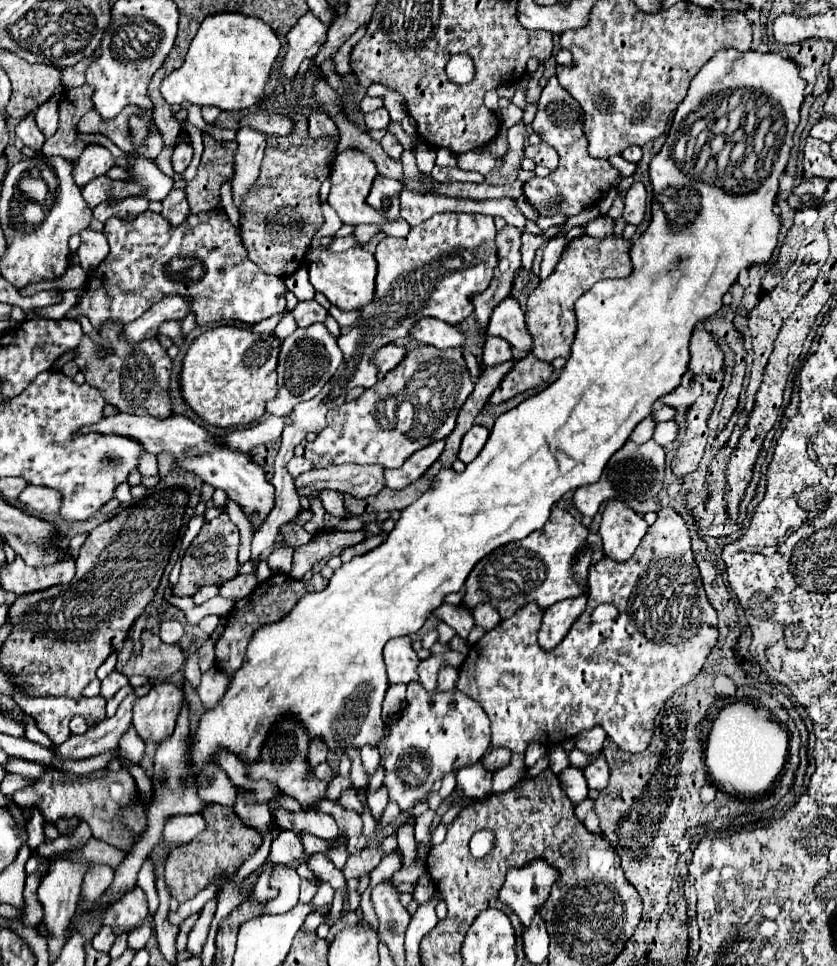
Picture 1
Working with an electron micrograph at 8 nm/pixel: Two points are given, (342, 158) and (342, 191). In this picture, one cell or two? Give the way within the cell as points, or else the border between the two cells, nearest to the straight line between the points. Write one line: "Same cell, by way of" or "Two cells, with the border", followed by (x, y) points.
Same cell, by way of (347, 184)

